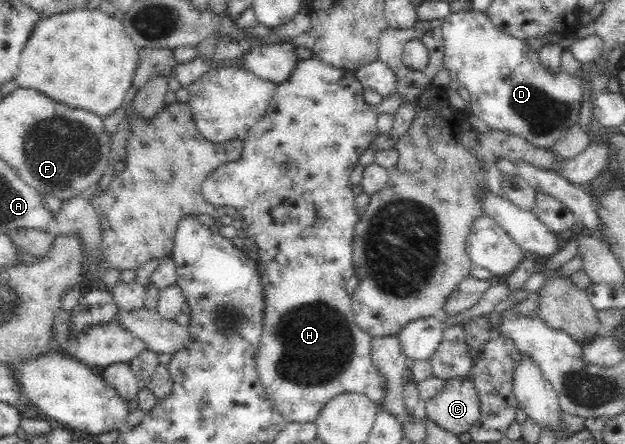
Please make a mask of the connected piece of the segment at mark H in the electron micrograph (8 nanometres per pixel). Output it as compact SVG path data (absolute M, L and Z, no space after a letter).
M314 56L308 59L300 59L296 68L288 80L278 83L277 93L271 98L266 114L256 122L251 129L248 129L243 138L243 152L238 159L232 163L220 164L210 176L202 182L202 196L208 203L219 206L232 206L242 214L242 235L248 236L258 245L258 260L260 281L265 293L265 318L263 332L260 338L259 357L257 358L257 371L268 397L274 401L274 406L280 414L292 422L312 422L316 420L318 413L323 409L326 402L338 394L353 392L361 393L368 399L380 404L385 398L387 381L382 373L378 374L378 367L372 364L371 357L371 336L356 325L354 314L351 310L351 299L346 291L346 282L355 275L353 258L353 234L355 224L359 219L360 211L354 202L354 193L350 182L350 173L354 170L358 159L366 150L373 147L372 141L379 134L376 128L378 114L373 107L364 101L365 88L358 82L355 71L342 68L334 68L320 58Z

